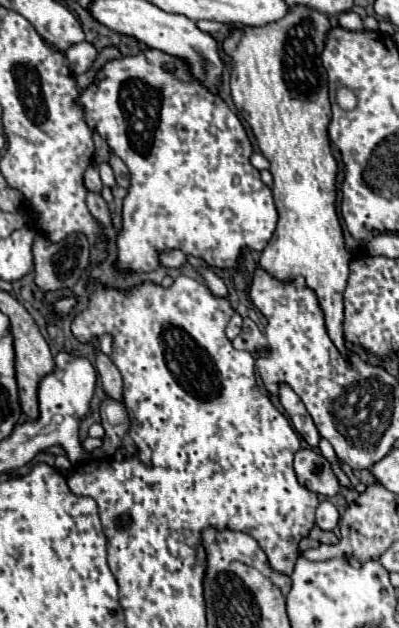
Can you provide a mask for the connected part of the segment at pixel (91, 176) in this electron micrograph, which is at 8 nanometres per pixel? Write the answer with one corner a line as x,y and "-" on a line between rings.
89,165
85,171
85,187
93,193
101,193
101,189
103,189
103,183
99,179
99,171
95,165

